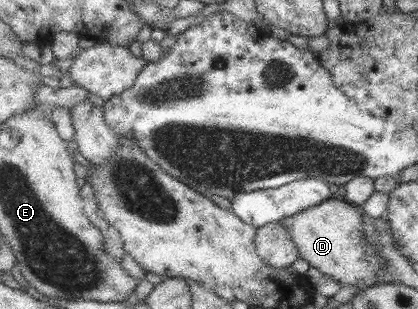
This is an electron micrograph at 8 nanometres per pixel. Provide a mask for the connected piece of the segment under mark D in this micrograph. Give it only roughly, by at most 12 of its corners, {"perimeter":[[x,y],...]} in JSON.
{"perimeter":[[333,197],[279,221],[301,259],[357,293],[388,264],[356,205]]}

